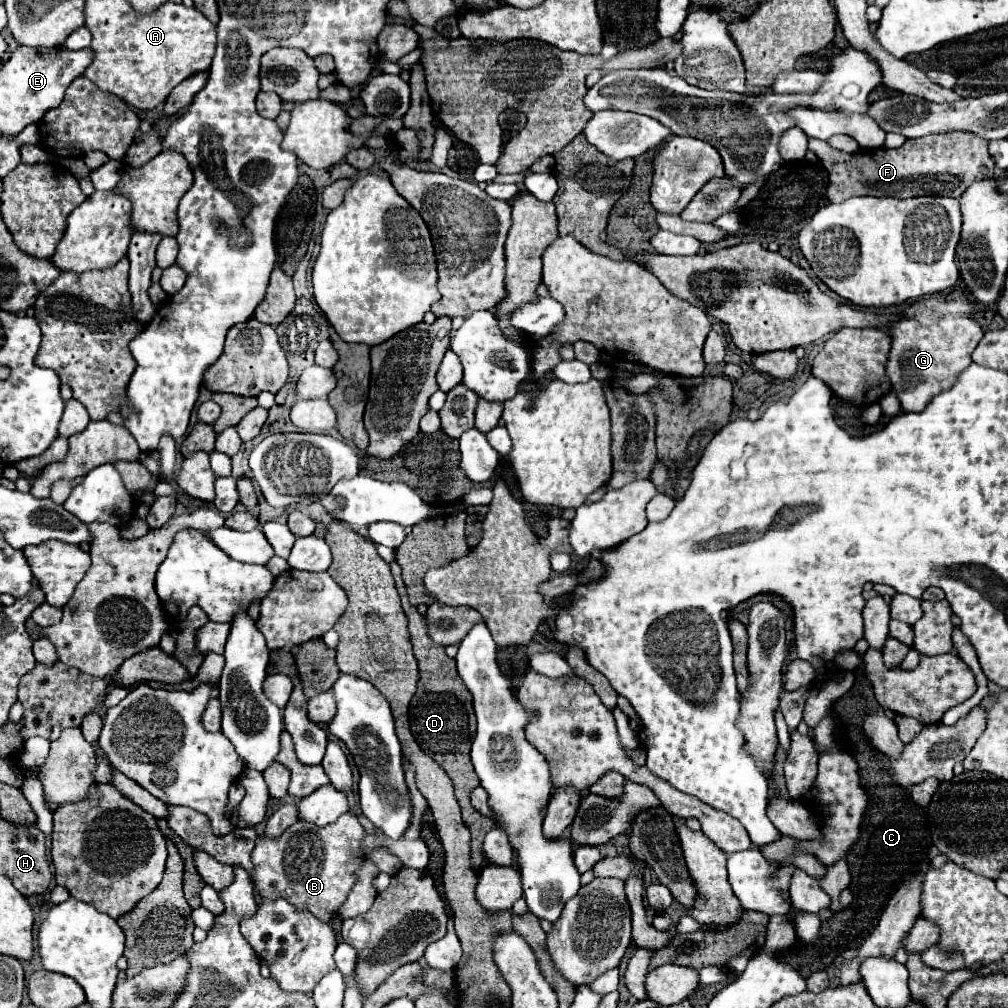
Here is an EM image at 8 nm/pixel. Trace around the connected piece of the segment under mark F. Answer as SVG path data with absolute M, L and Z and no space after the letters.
M950 131L926 135L920 139L906 139L898 149L870 149L856 155L832 149L826 141L808 139L808 149L814 151L830 175L828 199L842 203L856 195L872 197L920 197L944 195L960 197L972 183L998 175L998 169L988 153L988 139L976 137L970 131Z

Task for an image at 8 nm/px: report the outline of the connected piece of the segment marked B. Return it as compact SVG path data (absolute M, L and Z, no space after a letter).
M344 813L336 823L316 827L306 821L296 821L278 839L258 839L252 851L252 863L256 869L256 889L264 897L286 899L298 909L306 909L322 921L330 921L336 909L346 901L350 887L354 885L356 867L364 861L360 847L360 835L364 829L356 815Z

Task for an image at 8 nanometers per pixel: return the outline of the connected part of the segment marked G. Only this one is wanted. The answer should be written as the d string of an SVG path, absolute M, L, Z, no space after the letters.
M964 297L954 301L922 299L908 307L898 323L890 325L892 349L886 365L886 373L892 381L892 389L900 399L902 411L920 413L942 391L948 391L960 371L964 371L972 359L972 351L984 337L982 327L972 319L974 309Z

